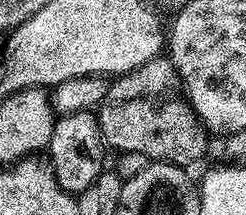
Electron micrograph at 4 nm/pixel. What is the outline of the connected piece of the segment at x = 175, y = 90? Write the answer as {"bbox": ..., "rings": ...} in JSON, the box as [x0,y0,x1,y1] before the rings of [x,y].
{"bbox":[96,56,208,168],"rings":[[[159,56],[152,59],[148,64],[136,68],[131,74],[115,77],[113,81],[107,85],[106,95],[104,96],[102,103],[98,106],[96,117],[98,119],[98,127],[102,133],[103,143],[105,143],[109,149],[111,146],[111,148],[114,149],[114,152],[121,152],[124,154],[127,154],[128,152],[144,152],[146,158],[155,162],[172,162],[175,166],[186,168],[189,167],[189,162],[196,161],[206,150],[206,137],[208,137],[208,131],[206,127],[203,126],[202,121],[196,116],[196,112],[191,108],[189,102],[186,101],[182,82],[178,78],[177,72],[174,71],[173,66],[171,66],[169,57],[166,56]]]}

